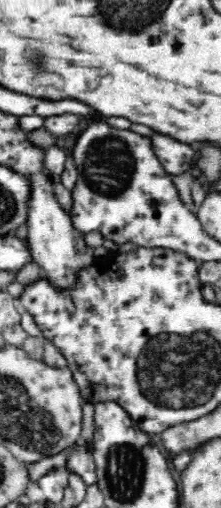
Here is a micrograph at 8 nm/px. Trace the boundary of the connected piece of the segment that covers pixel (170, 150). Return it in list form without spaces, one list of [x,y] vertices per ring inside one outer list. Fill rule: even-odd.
[[[159,133],[149,135],[149,141],[155,157],[161,161],[161,165],[170,175],[179,175],[183,173],[183,169],[189,167],[193,157],[193,151],[189,145],[183,145],[173,137],[159,135]]]

